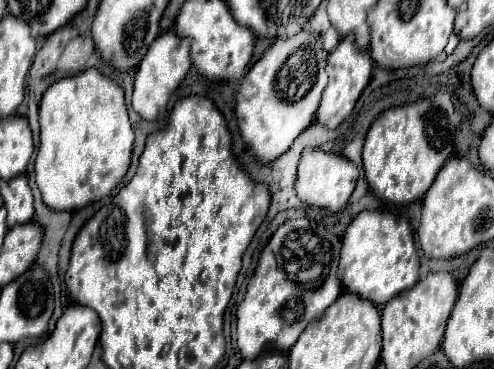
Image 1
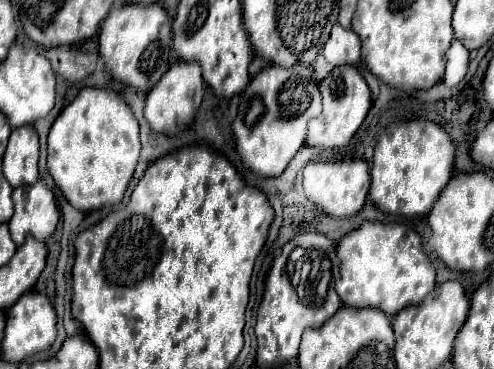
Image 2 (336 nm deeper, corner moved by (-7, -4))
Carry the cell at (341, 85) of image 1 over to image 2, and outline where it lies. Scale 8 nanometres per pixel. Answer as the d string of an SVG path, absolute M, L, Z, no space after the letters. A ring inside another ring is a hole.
M343 65L343 67L335 67L321 81L321 95L323 95L323 111L307 125L307 145L325 147L325 149L345 147L361 127L371 107L371 91L355 65Z

